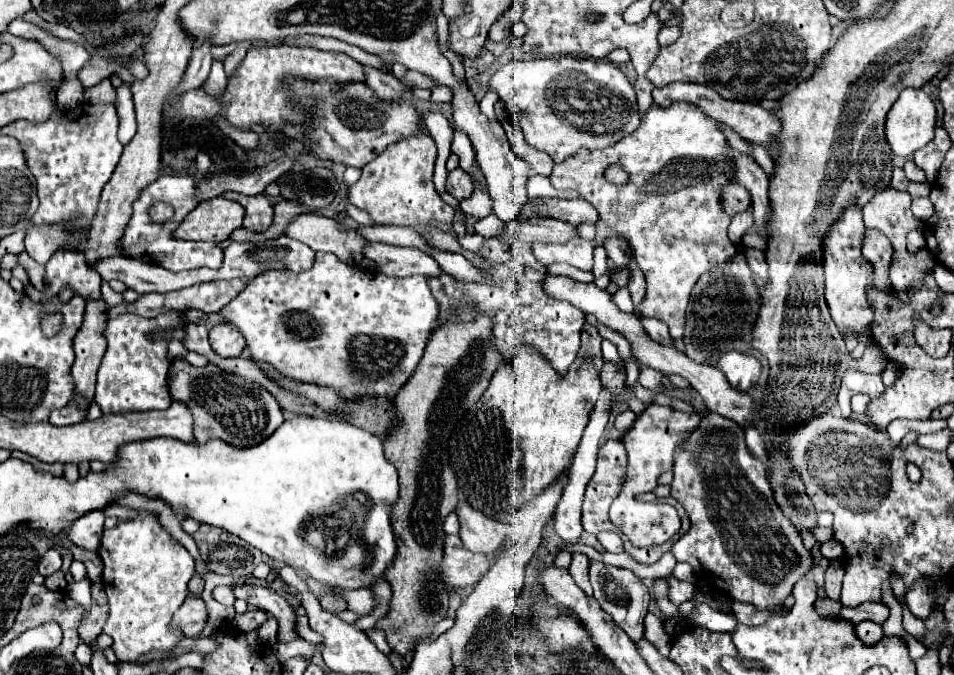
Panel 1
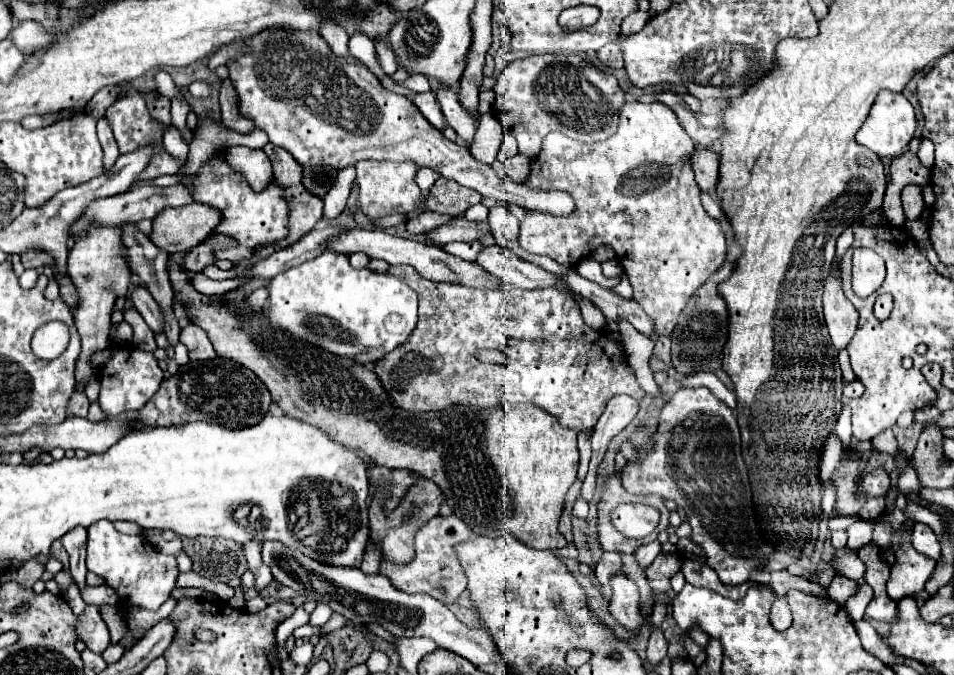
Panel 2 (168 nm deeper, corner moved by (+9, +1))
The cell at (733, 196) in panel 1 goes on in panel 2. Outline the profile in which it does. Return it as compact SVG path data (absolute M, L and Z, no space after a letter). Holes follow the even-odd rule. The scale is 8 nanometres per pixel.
M702 150L692 158L692 170L696 174L696 182L702 192L714 192L720 180L720 160L716 152Z

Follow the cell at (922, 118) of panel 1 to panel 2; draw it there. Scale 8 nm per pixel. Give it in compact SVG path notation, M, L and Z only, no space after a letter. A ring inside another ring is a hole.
M882 90L866 118L866 122L862 124L862 128L856 134L856 140L870 148L872 152L876 152L880 158L896 158L902 152L906 152L908 142L912 140L916 130L916 112L914 106L910 104L910 100L904 94L896 94L890 90Z

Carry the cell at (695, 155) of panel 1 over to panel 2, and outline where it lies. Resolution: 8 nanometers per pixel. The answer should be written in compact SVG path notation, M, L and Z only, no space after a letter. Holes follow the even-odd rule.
M660 102L624 104L618 132L598 144L580 144L564 134L548 134L542 144L542 154L532 160L532 172L524 184L540 190L564 190L574 198L576 210L566 218L552 218L542 212L526 210L526 218L520 222L520 246L532 254L546 254L570 268L598 246L614 248L616 258L624 264L624 274L634 288L634 300L654 320L656 334L668 336L690 294L726 260L724 228L704 210L698 200L698 186L692 184L688 156L692 156L694 150L696 146L676 114Z

